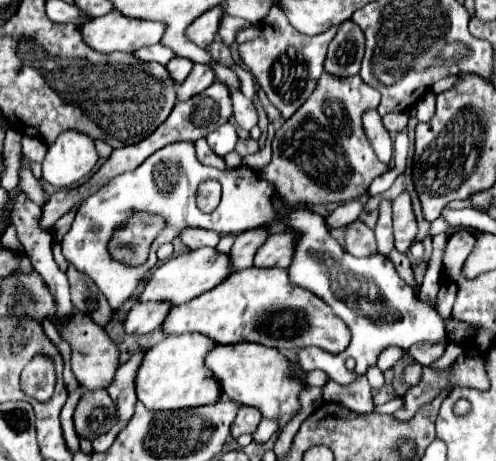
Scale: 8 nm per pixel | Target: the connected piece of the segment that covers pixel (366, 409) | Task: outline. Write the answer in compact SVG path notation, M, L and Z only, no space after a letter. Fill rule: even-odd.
M365 375L357 377L349 385L327 381L323 387L323 401L339 401L341 405L347 405L355 413L373 413L371 387Z

